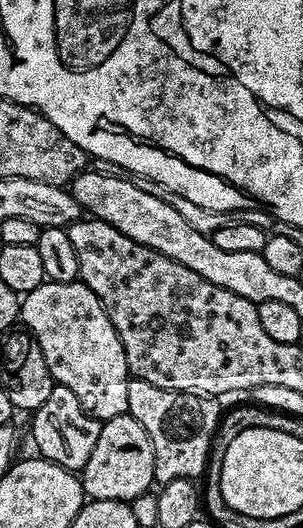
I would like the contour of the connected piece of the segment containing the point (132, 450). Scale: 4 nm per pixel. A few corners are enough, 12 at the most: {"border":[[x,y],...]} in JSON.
{"border":[[104,422],[79,470],[86,498],[132,503],[154,484],[147,431]]}

